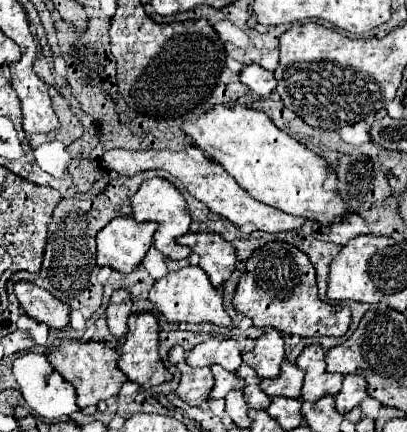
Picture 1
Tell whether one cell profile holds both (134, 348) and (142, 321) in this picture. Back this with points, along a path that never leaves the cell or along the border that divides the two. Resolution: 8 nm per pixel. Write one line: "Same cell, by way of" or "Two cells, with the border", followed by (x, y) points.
Same cell, by way of (139, 335)

